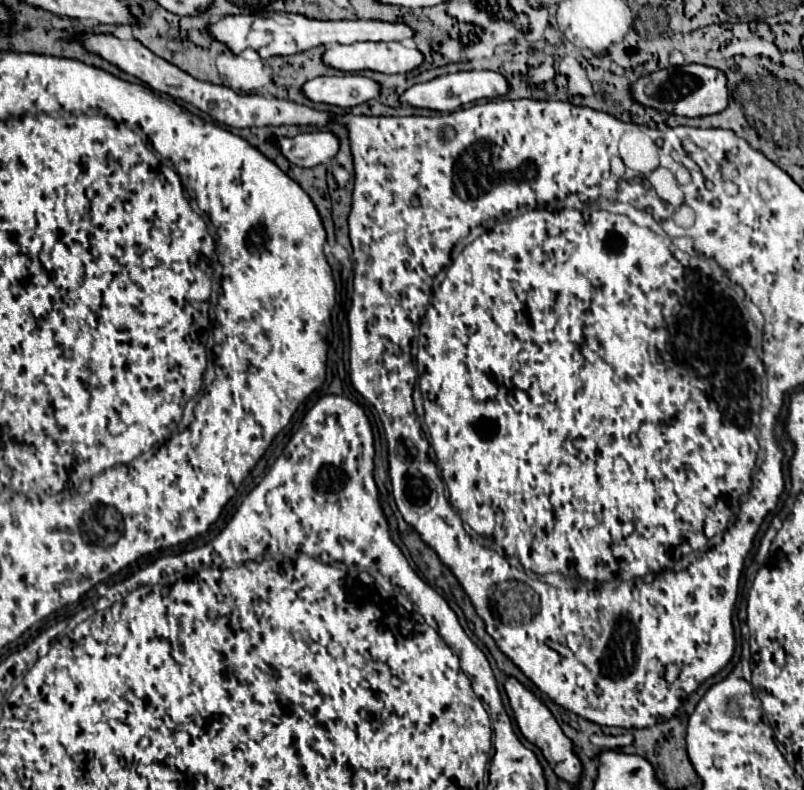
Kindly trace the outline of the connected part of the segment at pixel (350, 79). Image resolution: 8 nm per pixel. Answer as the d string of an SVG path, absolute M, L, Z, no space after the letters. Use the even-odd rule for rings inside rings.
M340 75L340 77L316 77L302 85L304 95L314 103L328 103L342 109L378 99L380 85L364 75Z

